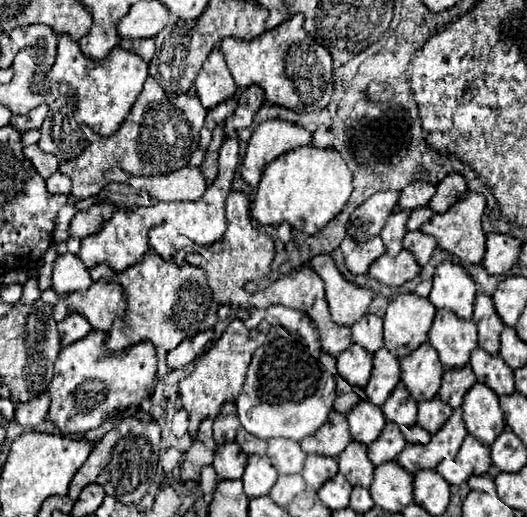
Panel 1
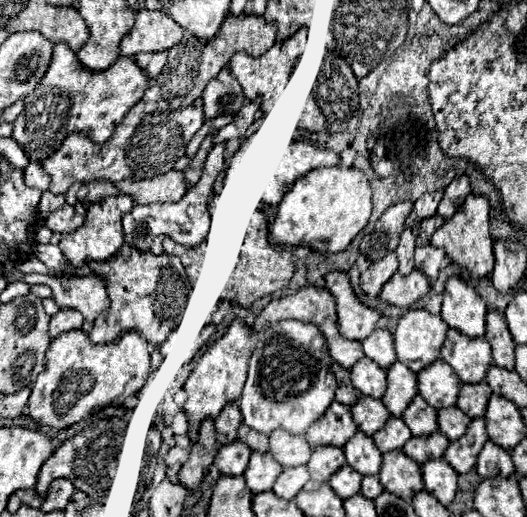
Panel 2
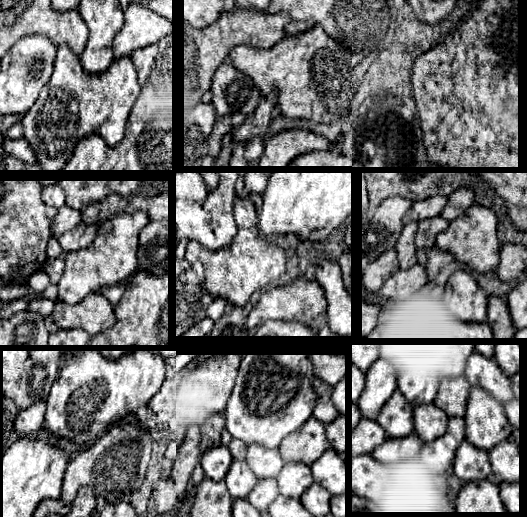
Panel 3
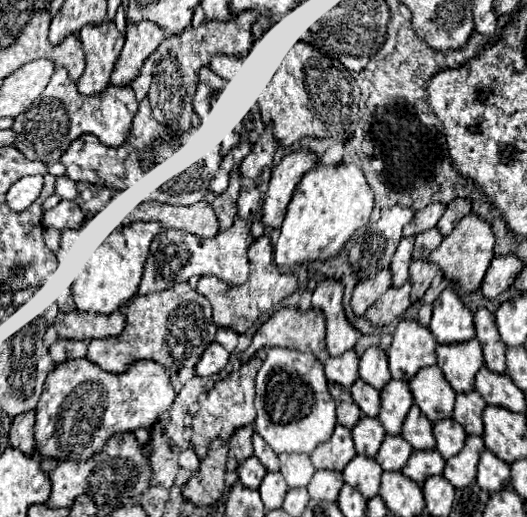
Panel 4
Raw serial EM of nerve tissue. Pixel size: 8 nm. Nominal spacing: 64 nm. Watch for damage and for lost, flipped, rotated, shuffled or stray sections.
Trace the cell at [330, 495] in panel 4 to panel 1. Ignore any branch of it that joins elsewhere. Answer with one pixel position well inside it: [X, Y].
[319, 469]

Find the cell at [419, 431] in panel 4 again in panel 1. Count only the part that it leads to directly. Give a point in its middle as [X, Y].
[402, 409]

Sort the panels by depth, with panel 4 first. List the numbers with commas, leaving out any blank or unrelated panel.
4, 3, 2, 1

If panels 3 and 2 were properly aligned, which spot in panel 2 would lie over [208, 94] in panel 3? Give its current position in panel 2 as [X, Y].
[199, 105]

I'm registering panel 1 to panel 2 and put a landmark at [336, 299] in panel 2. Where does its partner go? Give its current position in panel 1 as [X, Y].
[321, 285]

